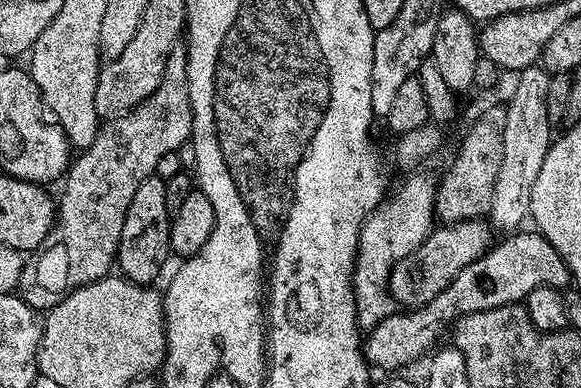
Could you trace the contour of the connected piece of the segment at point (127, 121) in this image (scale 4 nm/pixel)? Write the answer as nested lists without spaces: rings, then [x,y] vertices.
[[[178,41],[173,46],[165,70],[165,76],[161,78],[152,96],[134,106],[128,113],[103,123],[89,148],[81,151],[67,169],[61,183],[62,202],[60,198],[56,206],[56,221],[46,237],[49,245],[37,255],[39,258],[35,262],[27,261],[23,265],[18,281],[17,293],[34,310],[50,310],[56,304],[60,304],[60,300],[76,292],[76,288],[92,284],[111,273],[118,257],[120,232],[124,232],[124,216],[128,216],[128,204],[132,204],[136,188],[140,188],[144,180],[155,175],[154,170],[161,156],[174,150],[178,151],[181,145],[191,139],[191,98],[188,96],[187,86],[187,50],[183,41]]]

